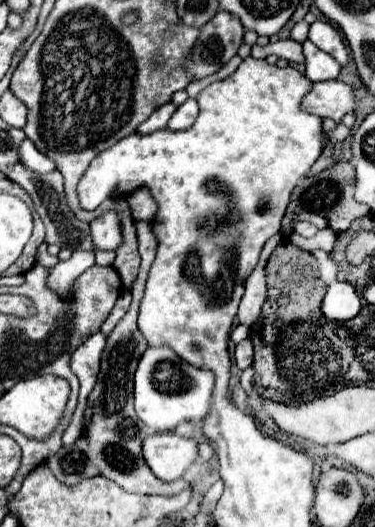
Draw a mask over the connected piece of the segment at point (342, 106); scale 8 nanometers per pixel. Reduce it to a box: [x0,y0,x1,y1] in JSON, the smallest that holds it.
[301,81,355,123]

